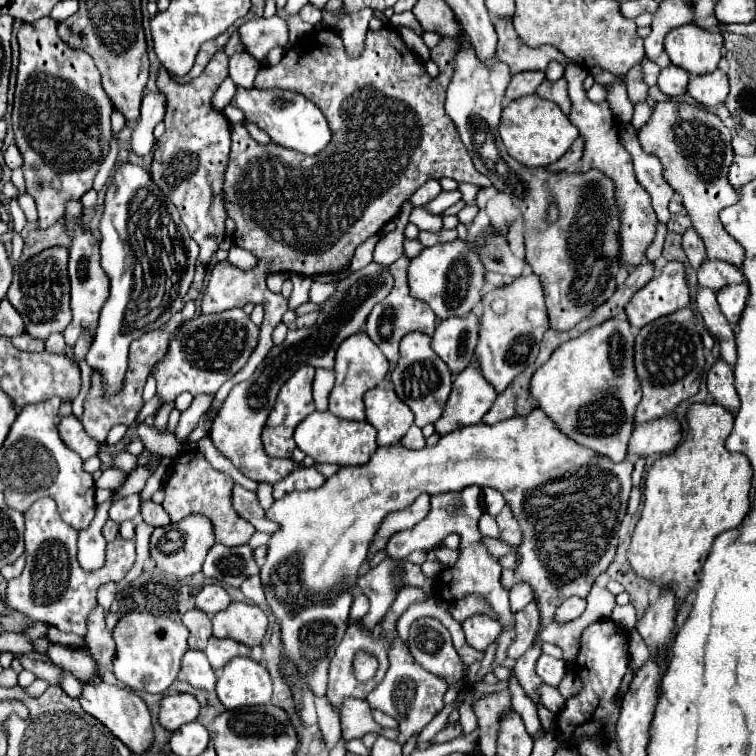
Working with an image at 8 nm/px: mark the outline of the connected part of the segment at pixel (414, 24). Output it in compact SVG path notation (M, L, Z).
M404 11L404 13L394 13L392 15L392 19L390 19L390 23L392 25L402 25L402 27L410 27L410 29L414 29L418 35L422 33L422 27L420 27L420 23L414 19L414 13L412 11Z

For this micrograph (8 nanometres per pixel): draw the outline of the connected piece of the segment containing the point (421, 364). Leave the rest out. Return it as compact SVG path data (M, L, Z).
M406 333L400 341L400 359L394 371L390 373L396 395L412 409L416 415L416 425L424 427L428 423L434 423L442 415L442 407L448 401L450 389L452 389L452 375L450 369L440 361L440 357L434 351L418 351L418 339L414 339L414 333Z

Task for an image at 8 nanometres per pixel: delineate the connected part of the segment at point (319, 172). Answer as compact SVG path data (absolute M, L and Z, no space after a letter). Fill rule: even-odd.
M322 29L322 31L310 33L310 35L302 37L302 39L298 39L298 41L284 53L284 57L282 57L282 61L280 61L278 65L274 65L274 67L260 67L254 85L256 85L256 87L262 87L262 89L292 89L292 91L298 91L298 93L306 95L306 99L310 99L310 101L324 113L324 117L328 119L330 131L332 131L332 143L328 143L328 147L324 147L324 151L320 151L320 155L304 155L304 153L296 153L296 151L292 151L292 149L284 149L284 147L280 147L280 145L276 145L276 143L260 145L260 143L256 143L256 141L252 139L252 135L248 133L248 129L246 129L244 123L232 123L232 125L230 125L230 127L232 127L232 149L230 149L228 169L226 169L226 173L224 173L224 191L222 191L222 195L224 195L224 205L226 205L228 217L234 219L236 225L233 237L234 243L239 247L253 252L254 255L258 255L258 261L260 261L260 263L258 263L256 269L252 269L252 271L248 271L248 273L246 273L246 271L240 271L238 267L232 267L230 263L224 263L224 265L218 263L218 265L212 269L212 277L210 277L210 283L208 283L206 293L204 293L204 297L202 297L200 309L202 309L202 313L220 313L220 311L226 311L226 309L232 309L232 307L244 307L246 303L262 303L262 305L264 305L264 320L260 325L258 347L256 347L256 351L252 353L252 357L248 359L248 363L238 371L238 375L232 377L228 383L224 383L224 385L218 389L218 393L214 395L214 401L212 401L212 407L208 409L208 413L214 413L214 411L218 411L218 409L222 407L226 395L232 391L232 387L234 387L236 383L250 379L250 375L254 373L254 369L266 359L268 351L274 346L272 333L275 327L282 321L284 313L288 310L288 304L282 294L273 294L268 287L266 287L264 281L266 281L268 273L288 271L288 273L298 273L298 275L306 275L306 277L316 277L316 275L326 275L326 273L334 273L334 271L346 269L346 265L350 263L350 259L352 259L356 247L358 247L360 243L364 243L368 237L380 233L380 229L400 213L402 203L404 203L422 183L426 183L428 179L450 177L450 179L454 179L454 181L458 181L458 183L460 183L460 181L468 181L468 183L474 183L474 185L478 185L478 187L490 187L490 185L492 185L490 179L488 179L486 175L482 175L482 173L476 171L476 167L474 167L474 163L472 163L472 159L470 159L470 155L468 155L468 149L464 147L464 143L462 143L462 139L460 139L460 135L458 135L458 131L456 131L452 119L450 119L450 117L446 115L446 111L444 111L444 93L446 93L446 87L448 87L448 83L450 83L450 79L452 79L452 57L454 57L456 47L458 47L458 41L456 41L456 39L444 37L444 39L440 39L440 43L432 49L432 61L434 61L434 63L438 65L438 69L440 69L440 75L432 79L432 77L424 71L422 61L404 45L404 41L400 39L400 35L398 35L396 31L392 31L392 29L380 29L380 31L368 29L368 33L366 33L366 49L362 51L360 57L348 57L348 53L344 51L342 39L340 39L334 31Z

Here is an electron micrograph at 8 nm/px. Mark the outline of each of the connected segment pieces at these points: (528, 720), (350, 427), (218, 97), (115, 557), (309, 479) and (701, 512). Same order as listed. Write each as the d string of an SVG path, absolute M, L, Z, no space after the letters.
M514 673L508 677L508 689L512 693L512 709L516 709L522 715L528 733L534 737L542 729L540 721L538 721L538 713L536 713L536 703L532 703L532 699L528 699L528 695L524 695L520 683L516 683Z
M314 411L294 429L294 441L298 449L310 455L316 463L334 465L364 465L376 451L376 429L368 421L344 421L330 411Z
M228 77L228 79L224 79L224 83L216 89L216 93L214 93L214 97L212 97L212 109L214 111L222 111L230 101L232 101L232 97L234 97L234 81Z
M50 497L38 499L26 513L26 565L20 577L8 581L6 603L12 609L18 609L32 617L34 621L42 621L46 625L54 625L60 631L76 633L80 637L86 635L86 617L96 607L96 591L100 585L108 581L120 581L128 569L134 565L134 541L116 537L116 543L106 545L106 561L96 571L84 571L76 559L76 541L78 531L68 527L58 511L56 503Z
M300 465L300 467L296 467L296 471L290 471L290 475L286 475L284 479L276 481L276 485L272 485L274 499L282 499L290 491L314 489L314 487L320 487L322 483L324 483L324 477L314 467Z
M692 403L686 413L688 433L684 441L670 455L662 455L648 469L644 479L644 507L640 521L634 529L628 559L632 569L646 579L654 579L658 585L672 585L676 599L686 599L698 581L700 567L710 551L714 539L728 529L742 523L750 509L750 479L752 467L746 455L732 453L726 449L726 439L734 425L734 415L718 403Z

